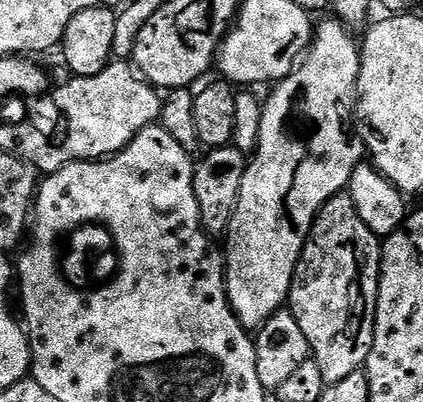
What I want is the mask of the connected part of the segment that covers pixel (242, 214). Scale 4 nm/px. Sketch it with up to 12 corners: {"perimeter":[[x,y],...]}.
{"perimeter":[[335,17],[263,103],[225,236],[245,328],[350,184],[361,47]]}

